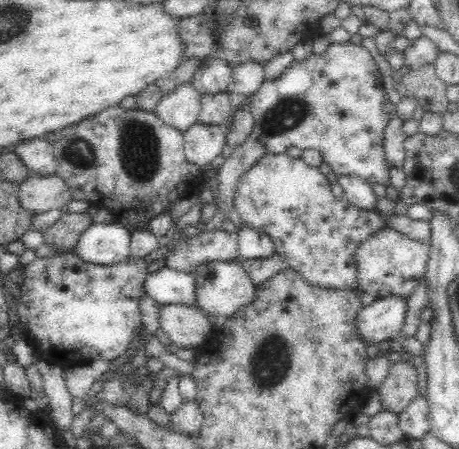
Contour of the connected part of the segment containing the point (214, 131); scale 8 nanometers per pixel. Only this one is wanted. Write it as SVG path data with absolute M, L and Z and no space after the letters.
M197 123L184 131L183 147L188 162L201 169L220 156L226 146L224 129L223 126Z

